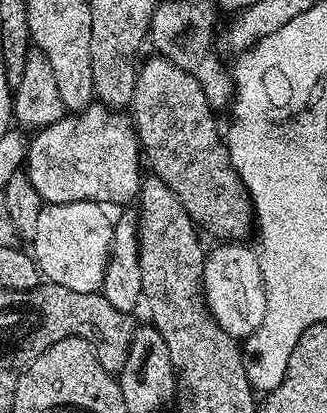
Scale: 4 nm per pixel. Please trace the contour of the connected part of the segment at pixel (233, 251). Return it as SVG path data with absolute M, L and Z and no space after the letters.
M219 244L215 251L206 255L201 279L202 300L206 303L212 318L225 332L229 332L236 340L245 340L261 324L265 317L265 288L263 273L259 267L259 255L247 244Z

